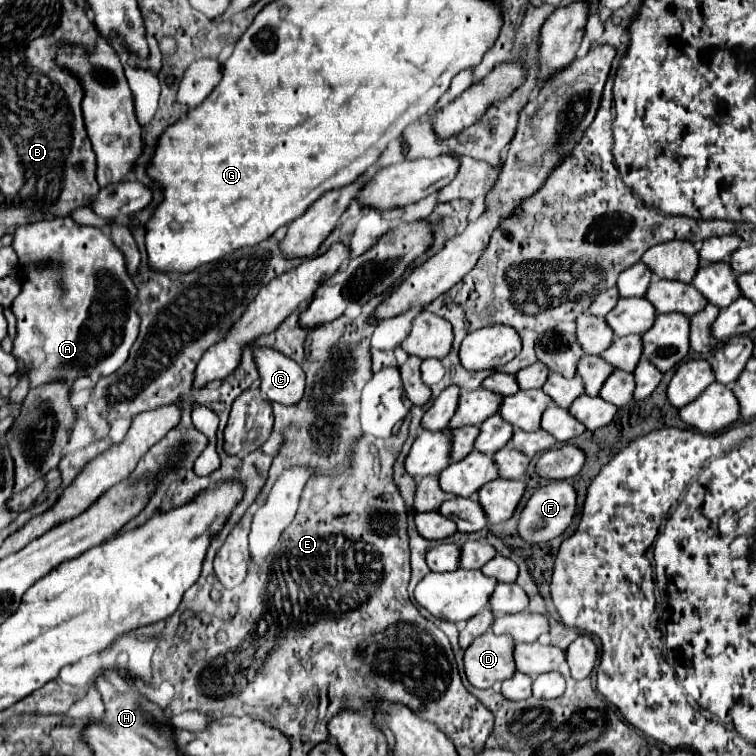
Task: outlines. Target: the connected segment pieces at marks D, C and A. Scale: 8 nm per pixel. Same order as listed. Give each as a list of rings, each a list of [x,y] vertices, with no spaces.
[[[486,631],[466,649],[464,669],[468,681],[478,689],[488,689],[506,681],[516,673],[512,637]]]
[[[250,345],[260,375],[260,391],[268,401],[294,405],[304,393],[302,367],[272,347]]]
[[[56,217],[52,221],[36,221],[18,227],[14,231],[14,249],[20,259],[24,283],[22,293],[12,303],[18,321],[12,353],[24,361],[24,371],[30,373],[30,387],[54,379],[68,379],[72,383],[92,371],[98,371],[100,375],[118,371],[138,337],[140,317],[134,309],[138,289],[128,275],[124,255],[114,245],[112,237],[100,227],[78,225],[72,217]]]

